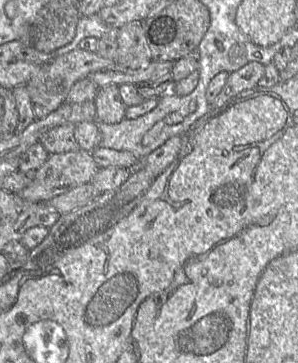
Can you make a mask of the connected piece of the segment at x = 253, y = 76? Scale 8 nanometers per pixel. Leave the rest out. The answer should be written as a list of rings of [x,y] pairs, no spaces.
[[[252,61],[242,68],[229,73],[225,85],[216,97],[212,108],[219,108],[239,93],[257,87],[257,83],[265,73],[265,66]]]

